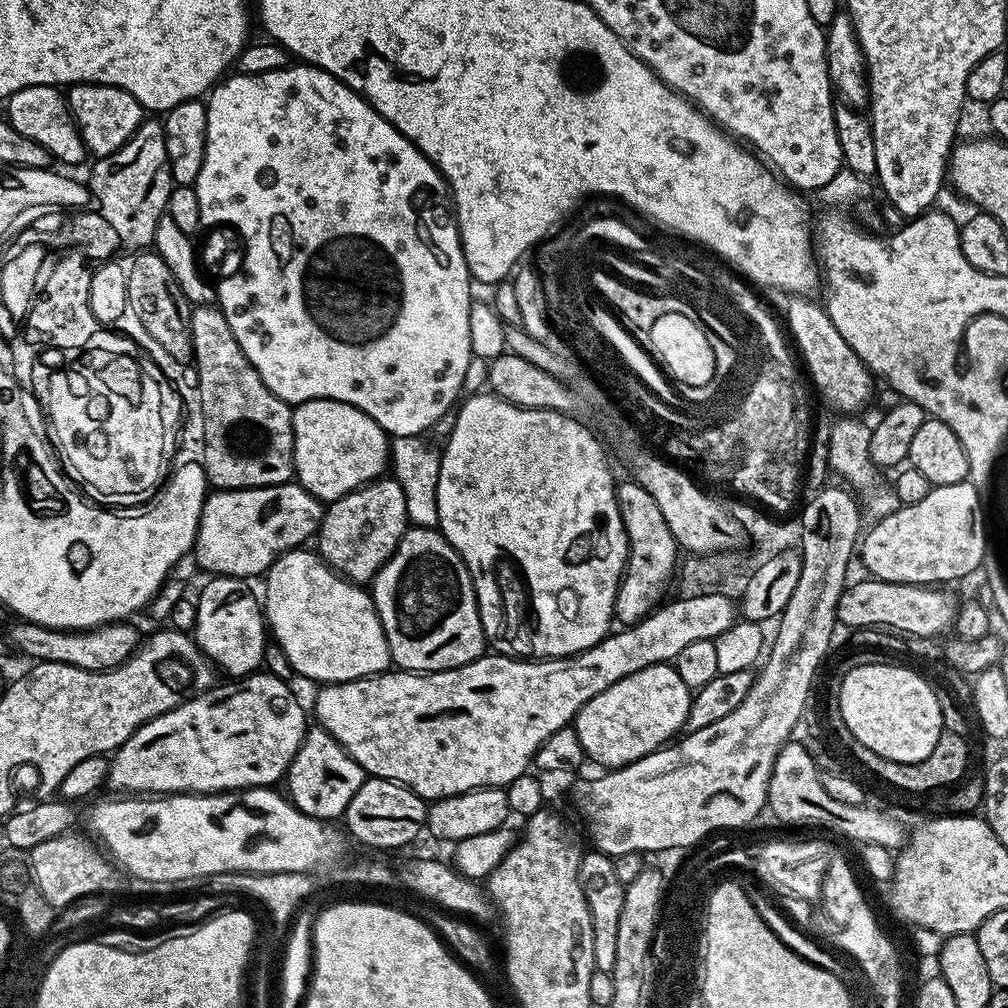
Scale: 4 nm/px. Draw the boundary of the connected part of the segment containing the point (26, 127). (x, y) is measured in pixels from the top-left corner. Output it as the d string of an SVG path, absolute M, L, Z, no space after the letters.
M32 86L23 88L8 97L8 120L12 123L13 133L25 136L30 142L42 146L57 161L64 164L80 164L86 157L84 139L80 137L80 129L68 106L68 101L56 86Z

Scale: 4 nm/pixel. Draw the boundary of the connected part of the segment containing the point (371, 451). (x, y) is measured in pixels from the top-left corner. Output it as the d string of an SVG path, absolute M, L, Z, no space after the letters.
M356 409L340 410L333 420L312 424L305 432L295 433L295 479L312 496L331 502L385 475L390 464L390 437Z

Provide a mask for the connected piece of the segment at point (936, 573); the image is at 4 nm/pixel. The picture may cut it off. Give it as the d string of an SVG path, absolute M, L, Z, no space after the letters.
M967 479L959 480L956 484L937 484L929 487L927 494L921 500L897 507L896 511L879 517L875 523L869 532L867 529L863 533L862 543L858 548L858 560L872 571L869 573L875 579L885 580L891 584L944 586L940 584L946 583L947 580L960 580L963 576L970 575L979 564L981 567L985 563L986 516L982 511L980 493Z

